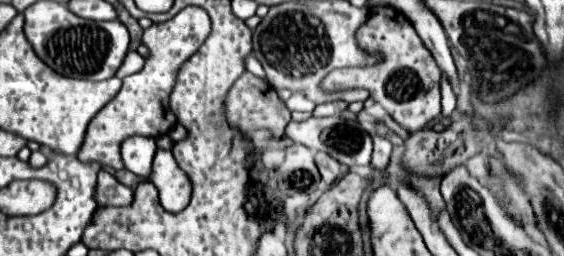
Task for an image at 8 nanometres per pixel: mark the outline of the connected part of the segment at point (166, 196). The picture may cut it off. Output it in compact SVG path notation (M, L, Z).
M157 148L149 180L157 186L159 200L165 210L179 212L189 204L191 184L189 178L181 172L181 168L177 168L171 150Z

